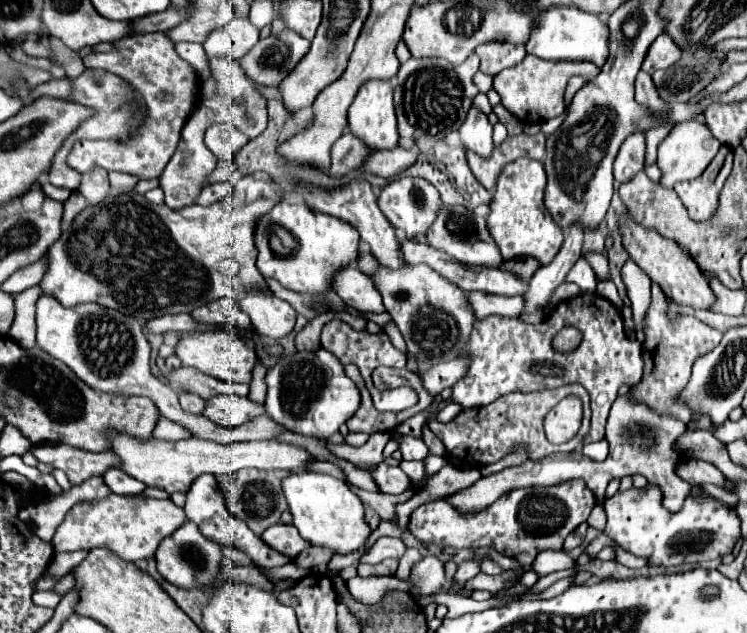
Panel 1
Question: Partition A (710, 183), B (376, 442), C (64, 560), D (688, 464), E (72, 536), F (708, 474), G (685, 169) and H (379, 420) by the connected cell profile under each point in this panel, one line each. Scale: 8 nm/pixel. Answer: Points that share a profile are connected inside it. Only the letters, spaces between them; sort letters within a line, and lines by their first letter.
A
B
C
D F
E
G
H

